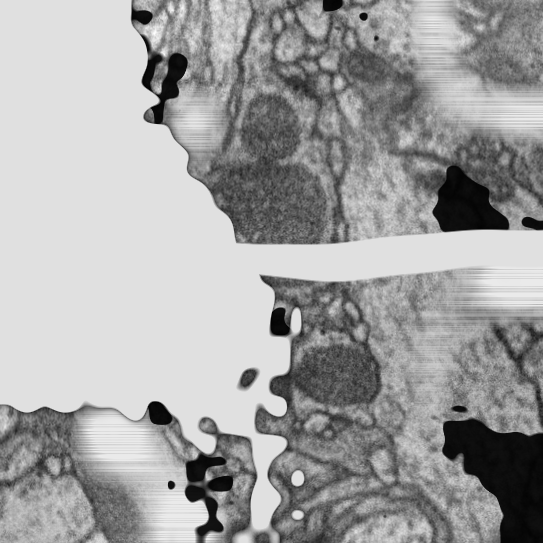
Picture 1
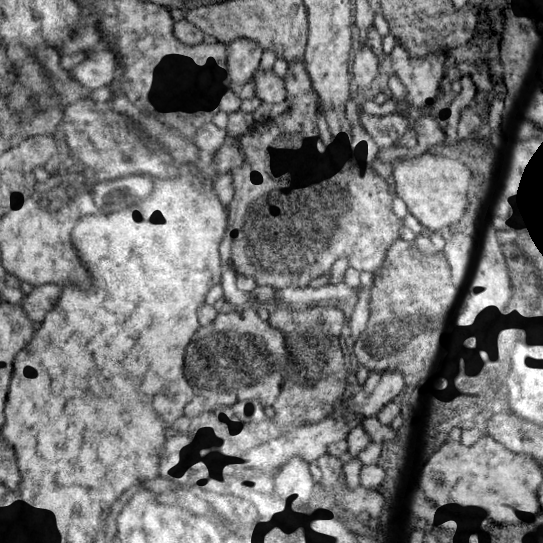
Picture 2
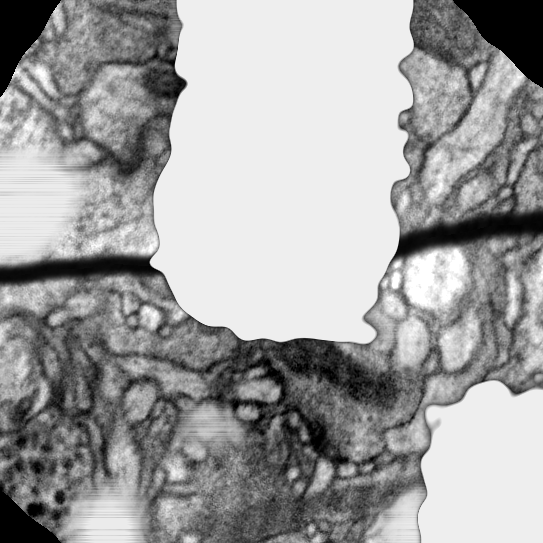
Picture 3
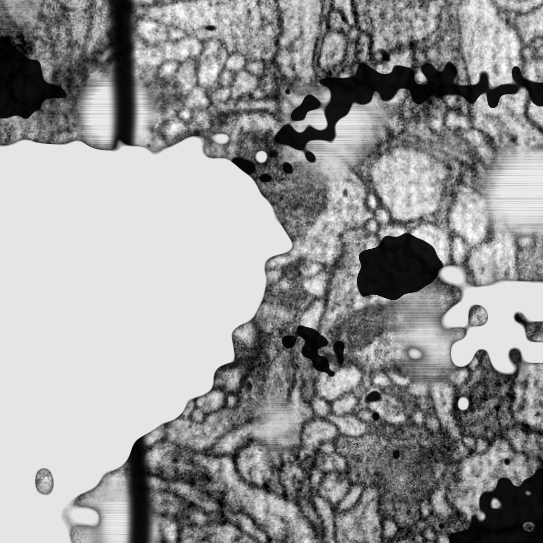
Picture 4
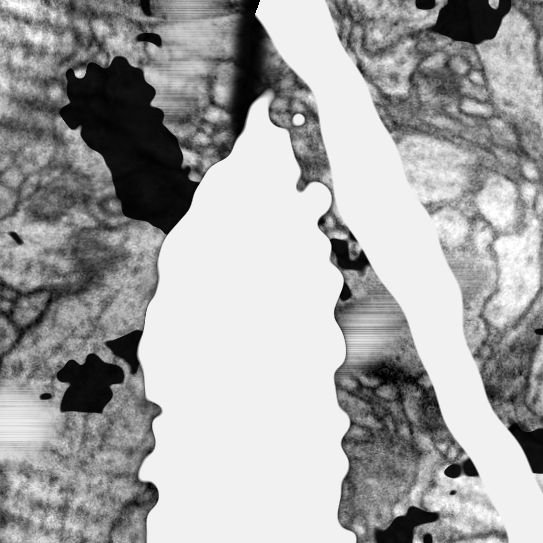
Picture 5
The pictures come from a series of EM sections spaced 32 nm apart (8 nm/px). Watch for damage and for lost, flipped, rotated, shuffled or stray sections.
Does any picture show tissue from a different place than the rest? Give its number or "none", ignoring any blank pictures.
none

